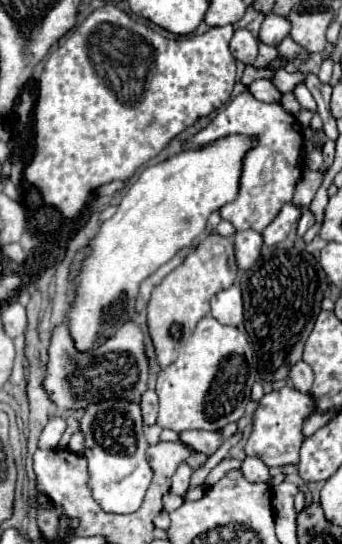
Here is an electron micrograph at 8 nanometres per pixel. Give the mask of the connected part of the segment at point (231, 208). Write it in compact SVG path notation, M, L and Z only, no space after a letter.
M245 91L233 97L223 109L219 109L205 129L183 141L183 149L207 147L207 143L213 143L215 139L235 133L255 139L257 145L253 145L243 157L243 171L239 179L237 199L223 205L219 209L219 215L221 219L229 221L237 231L243 229L263 231L277 217L279 209L285 203L291 203L293 199L293 191L301 177L301 165L303 165L301 159L303 131L299 121L291 113L283 111L281 103L263 103L257 101L249 91Z

